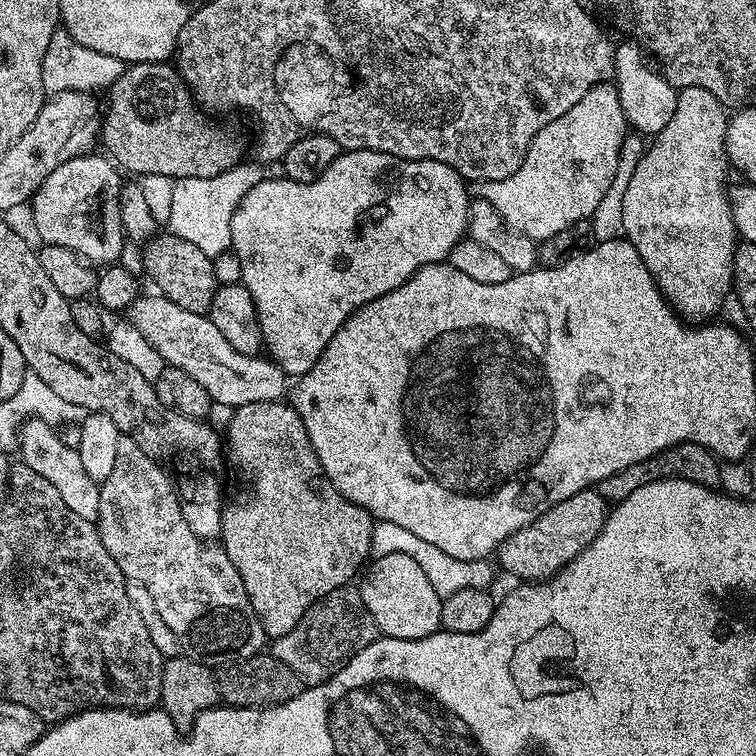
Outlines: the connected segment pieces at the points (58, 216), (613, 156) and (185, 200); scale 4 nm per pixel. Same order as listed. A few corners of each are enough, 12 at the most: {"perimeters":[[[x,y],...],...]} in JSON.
{"perimeters":[[[70,158],[33,194],[44,244],[93,265],[121,259],[122,172]],[[596,84],[536,135],[514,174],[483,181],[537,242],[609,199],[626,121]],[[233,166],[174,183],[171,235],[219,258],[230,222],[262,178]]]}

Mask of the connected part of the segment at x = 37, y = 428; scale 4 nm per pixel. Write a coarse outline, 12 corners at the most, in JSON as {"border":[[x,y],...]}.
{"border":[[44,418],[24,420],[20,456],[74,514],[99,521],[100,484]]}

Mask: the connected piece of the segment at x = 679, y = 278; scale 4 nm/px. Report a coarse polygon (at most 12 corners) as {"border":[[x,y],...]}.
{"border":[[679,89],[619,197],[685,321],[734,288],[730,116]]}

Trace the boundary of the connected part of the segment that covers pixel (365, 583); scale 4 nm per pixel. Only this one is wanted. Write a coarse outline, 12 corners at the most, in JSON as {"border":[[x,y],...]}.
{"border":[[408,554],[375,557],[360,597],[403,640],[441,629],[441,597]]}

